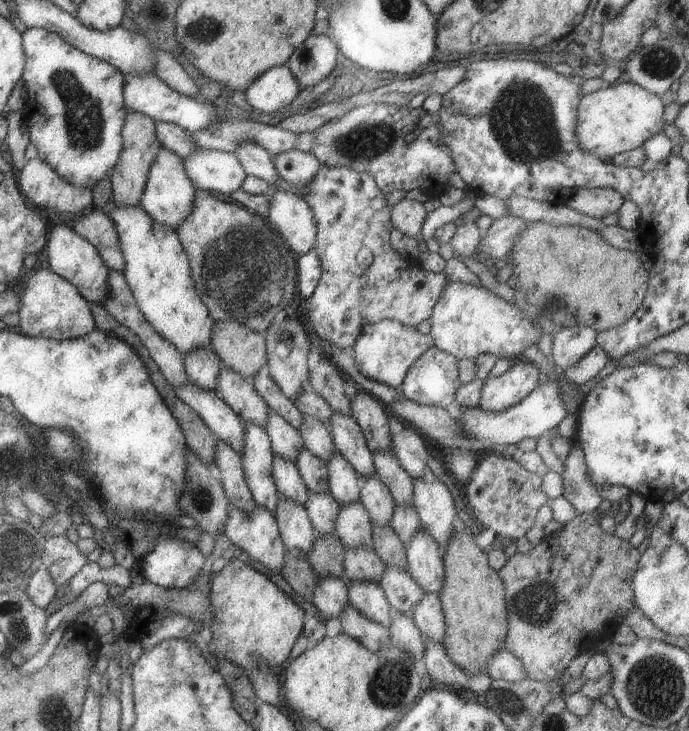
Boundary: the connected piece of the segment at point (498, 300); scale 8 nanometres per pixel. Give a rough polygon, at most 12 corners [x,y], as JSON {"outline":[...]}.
{"outline":[[447,279],[429,319],[457,359],[517,356],[538,321],[479,282]]}

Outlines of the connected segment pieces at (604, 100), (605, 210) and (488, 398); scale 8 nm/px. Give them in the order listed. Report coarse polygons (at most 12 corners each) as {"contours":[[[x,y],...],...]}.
{"contours":[[[631,81],[582,95],[575,140],[602,161],[663,130],[661,96]],[[612,188],[576,189],[563,203],[600,219],[617,213],[623,201]],[[535,364],[484,379],[478,406],[501,412],[533,392]]]}

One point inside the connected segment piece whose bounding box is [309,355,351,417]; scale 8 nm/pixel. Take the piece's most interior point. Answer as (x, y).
(326, 380)

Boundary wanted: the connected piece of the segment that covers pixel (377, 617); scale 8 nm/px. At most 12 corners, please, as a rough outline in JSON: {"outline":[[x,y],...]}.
{"outline":[[349,582],[351,608],[388,628],[391,608],[375,582]]}

